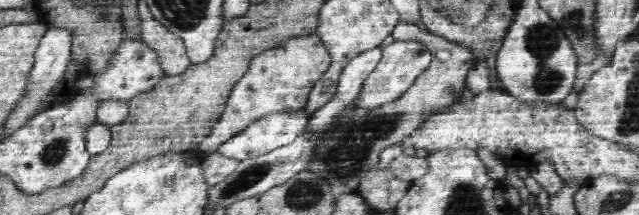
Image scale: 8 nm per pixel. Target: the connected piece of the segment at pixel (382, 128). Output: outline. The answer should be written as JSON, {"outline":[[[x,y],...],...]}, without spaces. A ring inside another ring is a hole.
{"outline":[[[399,21],[392,33],[395,42],[409,40],[421,42],[433,53],[431,66],[423,72],[402,95],[379,108],[367,112],[359,119],[351,119],[340,127],[331,128],[321,135],[311,136],[313,154],[308,161],[311,173],[325,178],[331,186],[345,186],[351,191],[361,184],[371,168],[376,169],[380,162],[380,154],[385,148],[401,144],[420,129],[424,121],[437,113],[443,113],[457,101],[464,100],[463,89],[469,72],[475,66],[474,54],[469,49],[454,45],[445,38],[437,37],[427,30],[420,30],[418,26]]]}

